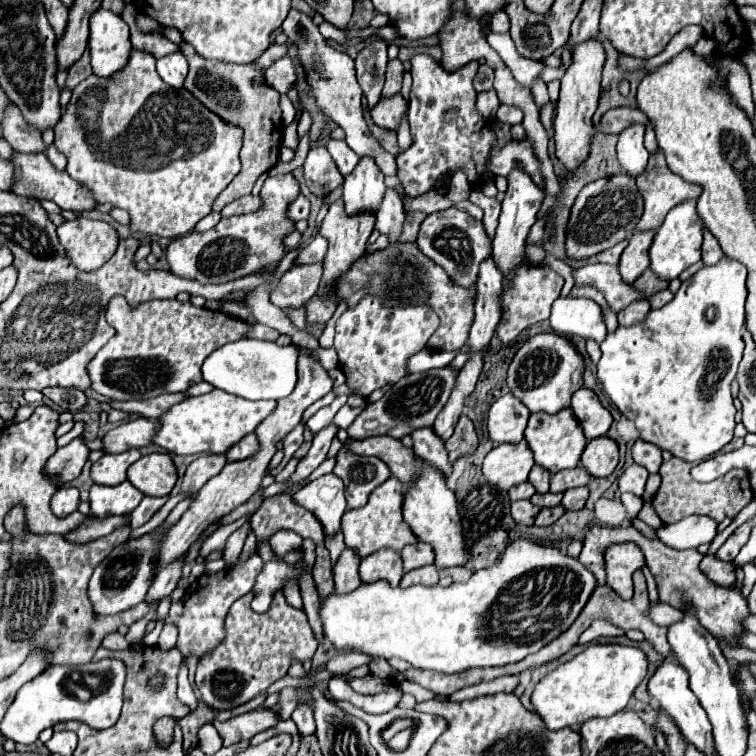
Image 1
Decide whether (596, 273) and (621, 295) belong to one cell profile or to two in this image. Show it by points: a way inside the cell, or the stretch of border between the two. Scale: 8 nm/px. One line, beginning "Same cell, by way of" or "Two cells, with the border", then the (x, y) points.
Same cell, by way of (608, 287)

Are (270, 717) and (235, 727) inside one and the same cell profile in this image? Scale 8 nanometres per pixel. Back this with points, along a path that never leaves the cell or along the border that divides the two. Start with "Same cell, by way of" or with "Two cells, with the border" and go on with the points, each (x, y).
Same cell, by way of (251, 719)

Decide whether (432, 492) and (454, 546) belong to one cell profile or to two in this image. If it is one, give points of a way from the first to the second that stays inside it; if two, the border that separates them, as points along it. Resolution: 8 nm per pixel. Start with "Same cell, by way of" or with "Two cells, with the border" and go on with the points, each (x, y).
Same cell, by way of (448, 546)

